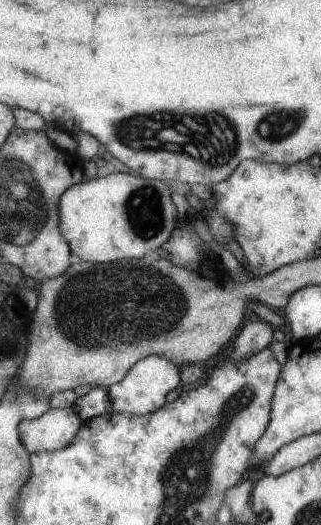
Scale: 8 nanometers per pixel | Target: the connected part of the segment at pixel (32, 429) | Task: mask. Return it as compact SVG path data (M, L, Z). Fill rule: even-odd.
M73 407L51 409L36 419L27 419L19 427L23 445L31 453L55 452L69 446L82 427Z

